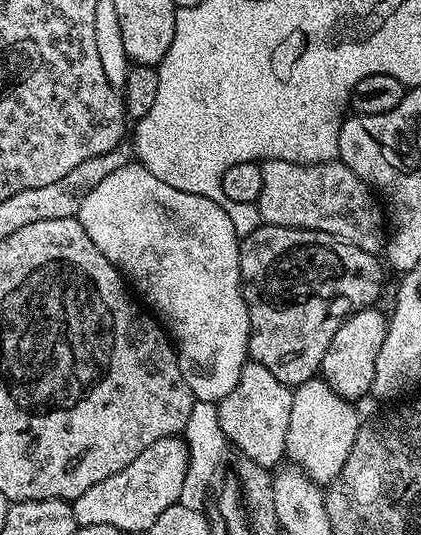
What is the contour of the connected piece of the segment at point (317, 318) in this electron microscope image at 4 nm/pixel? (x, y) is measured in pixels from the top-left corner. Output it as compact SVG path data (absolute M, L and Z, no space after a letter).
M257 225L240 244L241 292L249 314L249 359L263 365L263 369L279 377L288 387L298 387L320 372L327 345L331 345L331 337L335 337L339 325L343 325L347 317L366 311L378 302L382 264L377 255L355 249L355 245L347 245L327 233L294 227Z

